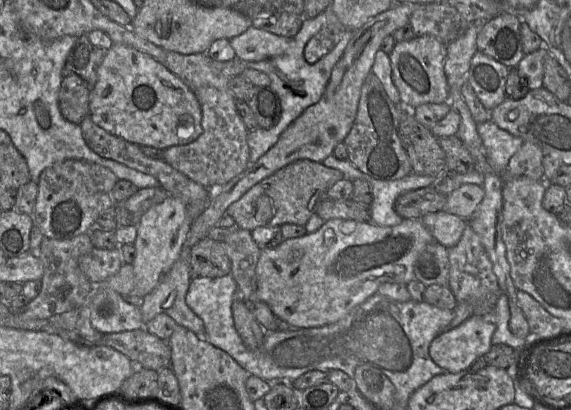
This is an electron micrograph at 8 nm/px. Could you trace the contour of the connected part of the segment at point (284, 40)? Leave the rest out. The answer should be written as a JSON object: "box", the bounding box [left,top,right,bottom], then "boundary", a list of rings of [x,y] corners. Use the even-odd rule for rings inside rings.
{"box":[229,25,292,62],"boundary":[[[251,25],[241,35],[229,41],[236,59],[259,62],[285,53],[292,38],[278,36]]]}

